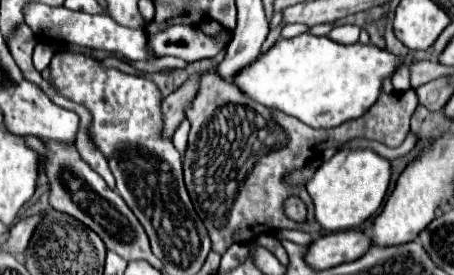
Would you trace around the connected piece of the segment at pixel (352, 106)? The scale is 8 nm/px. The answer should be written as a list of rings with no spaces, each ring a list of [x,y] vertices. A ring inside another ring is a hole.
[[[304,33],[294,39],[280,39],[268,53],[242,69],[234,83],[270,109],[284,111],[314,129],[330,129],[364,115],[380,97],[384,79],[392,77],[400,65],[410,65],[410,61],[372,43],[342,45],[330,37]]]

